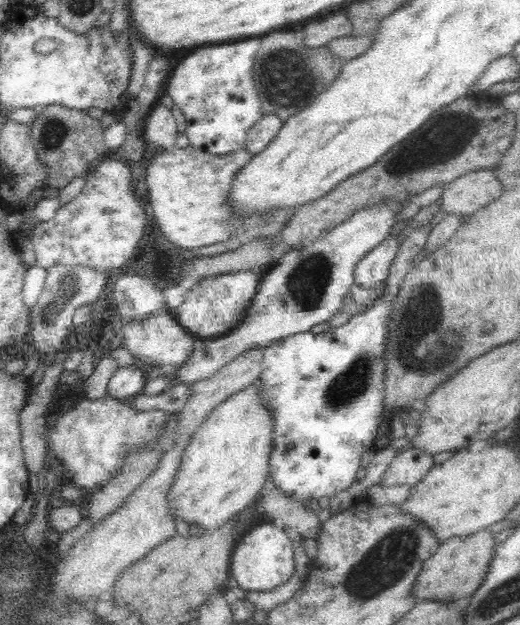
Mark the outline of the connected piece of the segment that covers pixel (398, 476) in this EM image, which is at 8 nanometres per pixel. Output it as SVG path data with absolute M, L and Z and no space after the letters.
M409 446L394 456L378 484L414 487L433 466L433 454Z

